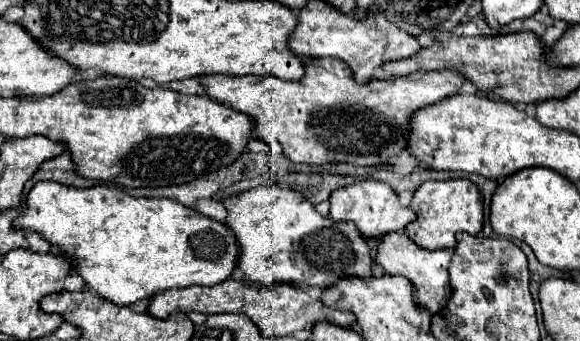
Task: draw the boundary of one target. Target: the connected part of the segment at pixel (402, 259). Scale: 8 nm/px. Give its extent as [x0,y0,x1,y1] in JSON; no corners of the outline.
[376,233,454,315]

